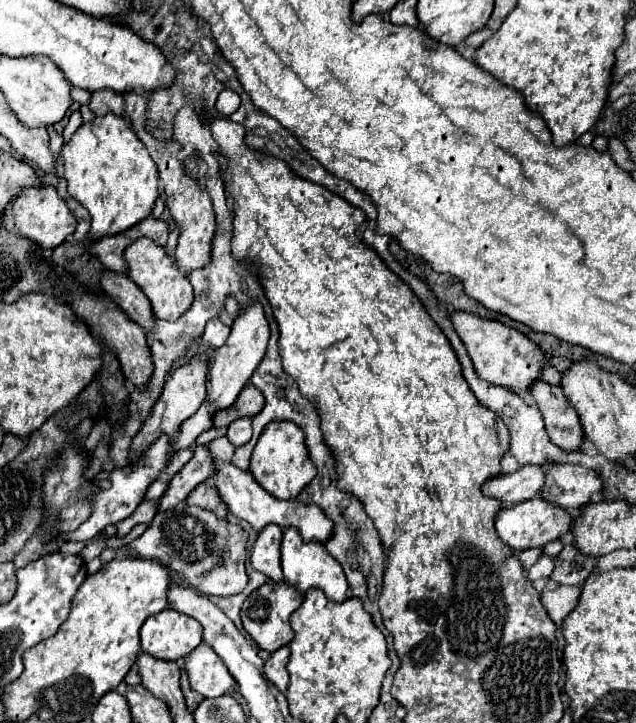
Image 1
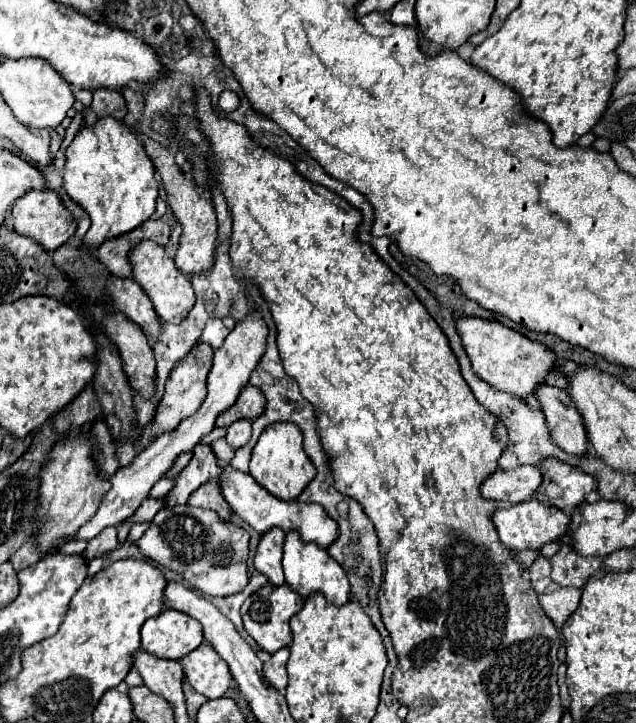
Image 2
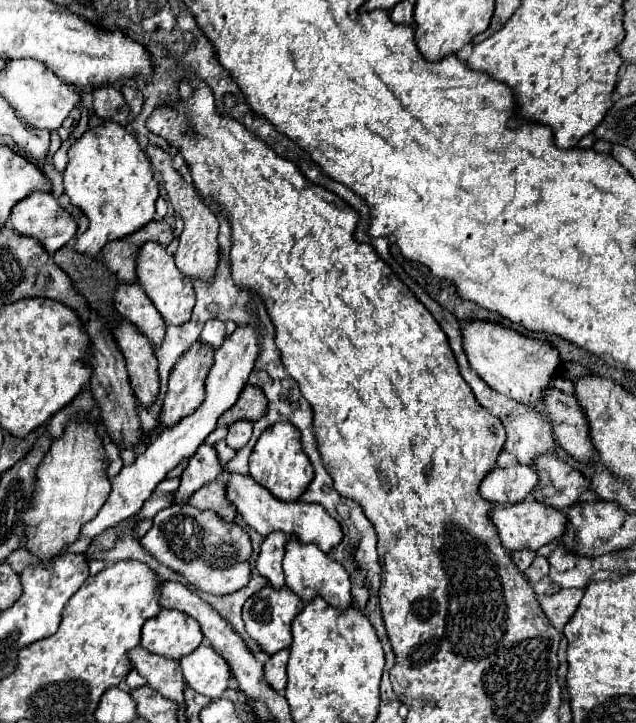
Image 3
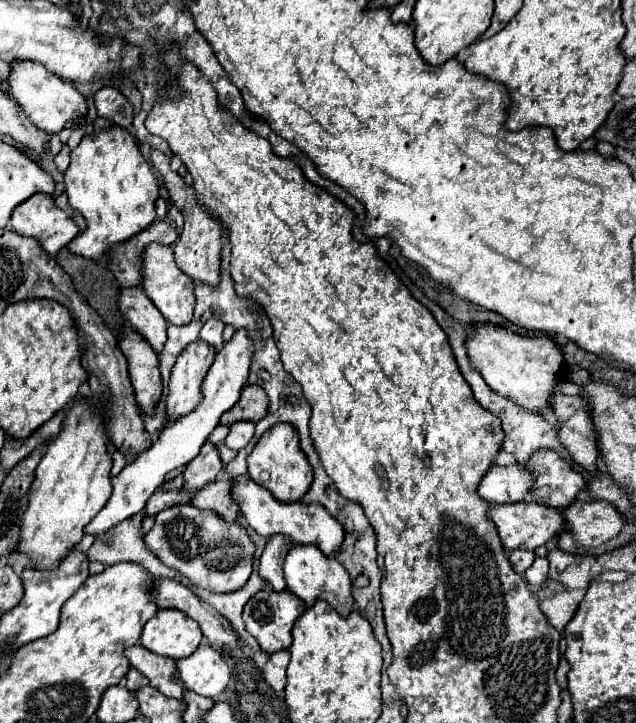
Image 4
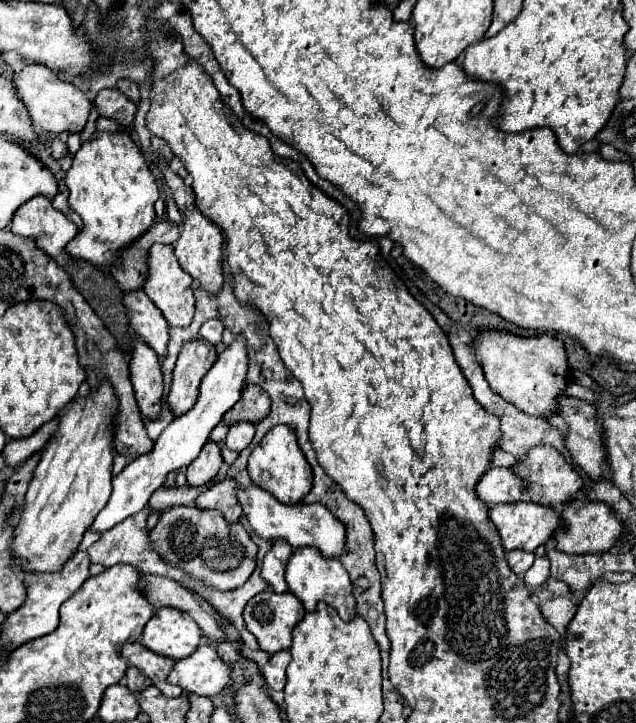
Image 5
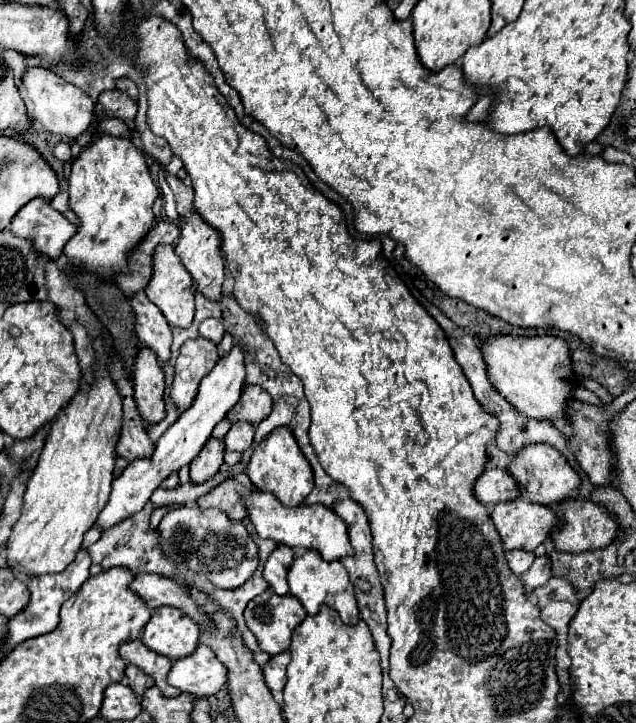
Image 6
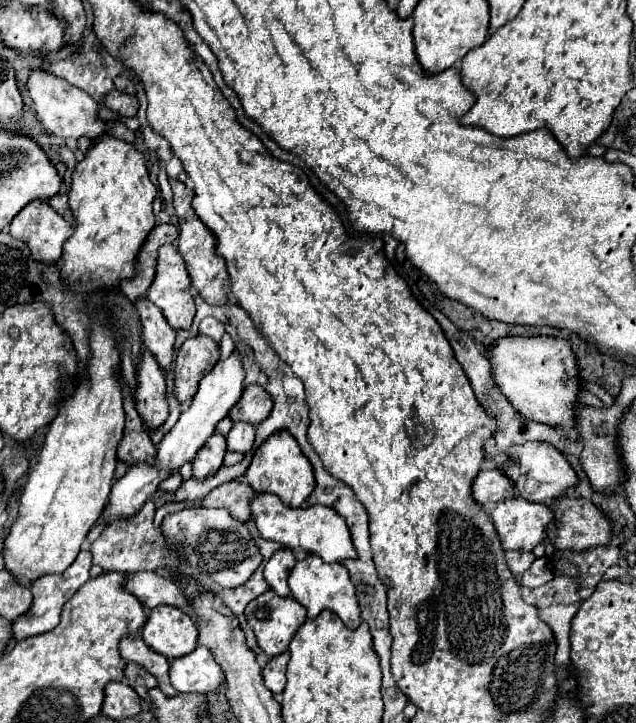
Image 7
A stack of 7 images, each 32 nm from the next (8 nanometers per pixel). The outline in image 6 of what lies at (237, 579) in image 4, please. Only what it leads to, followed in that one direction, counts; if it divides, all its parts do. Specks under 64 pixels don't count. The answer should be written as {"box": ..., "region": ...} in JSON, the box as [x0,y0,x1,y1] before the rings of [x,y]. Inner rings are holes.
{"box":[156,506,258,590],"region":[[[176,506],[172,508],[156,528],[160,536],[160,550],[172,560],[184,560],[196,574],[208,576],[208,580],[222,590],[234,590],[244,584],[258,566],[258,548],[242,522],[232,522],[222,510]]]}

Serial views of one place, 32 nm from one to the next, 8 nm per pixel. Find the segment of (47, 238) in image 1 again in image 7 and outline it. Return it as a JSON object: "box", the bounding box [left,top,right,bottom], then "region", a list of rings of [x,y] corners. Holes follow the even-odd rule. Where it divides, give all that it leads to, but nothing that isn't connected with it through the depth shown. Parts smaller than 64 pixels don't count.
{"box":[10,200,74,264],"region":[[[32,200],[10,222],[10,234],[24,240],[36,260],[52,264],[62,256],[62,246],[74,234],[74,226],[52,210],[46,200]]]}

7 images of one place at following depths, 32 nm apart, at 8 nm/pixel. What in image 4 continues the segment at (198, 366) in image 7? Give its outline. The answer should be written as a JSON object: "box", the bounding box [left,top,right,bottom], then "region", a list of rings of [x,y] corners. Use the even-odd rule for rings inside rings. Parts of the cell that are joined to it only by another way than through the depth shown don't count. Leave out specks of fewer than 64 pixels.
{"box":[166,340,216,422],"region":[[[202,340],[192,342],[178,356],[168,384],[166,418],[176,422],[184,414],[190,414],[202,400],[202,380],[214,362],[216,350]]]}

